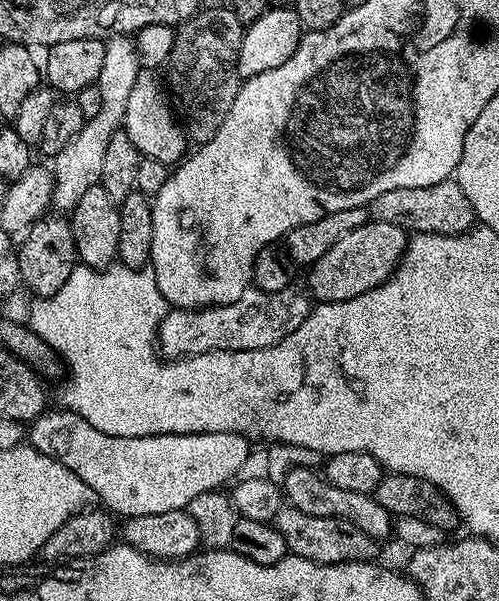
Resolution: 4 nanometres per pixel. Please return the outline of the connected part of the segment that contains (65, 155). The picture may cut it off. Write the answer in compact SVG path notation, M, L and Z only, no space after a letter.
M114 36L106 42L104 52L104 68L100 68L100 76L96 85L100 88L100 112L86 119L86 123L76 132L72 144L64 144L59 154L53 155L52 173L54 176L54 197L52 206L58 212L73 211L74 205L88 192L88 188L99 185L104 168L104 151L108 149L108 140L123 129L124 112L128 108L128 92L132 92L132 84L136 84L140 67L138 53L133 41L126 36Z

